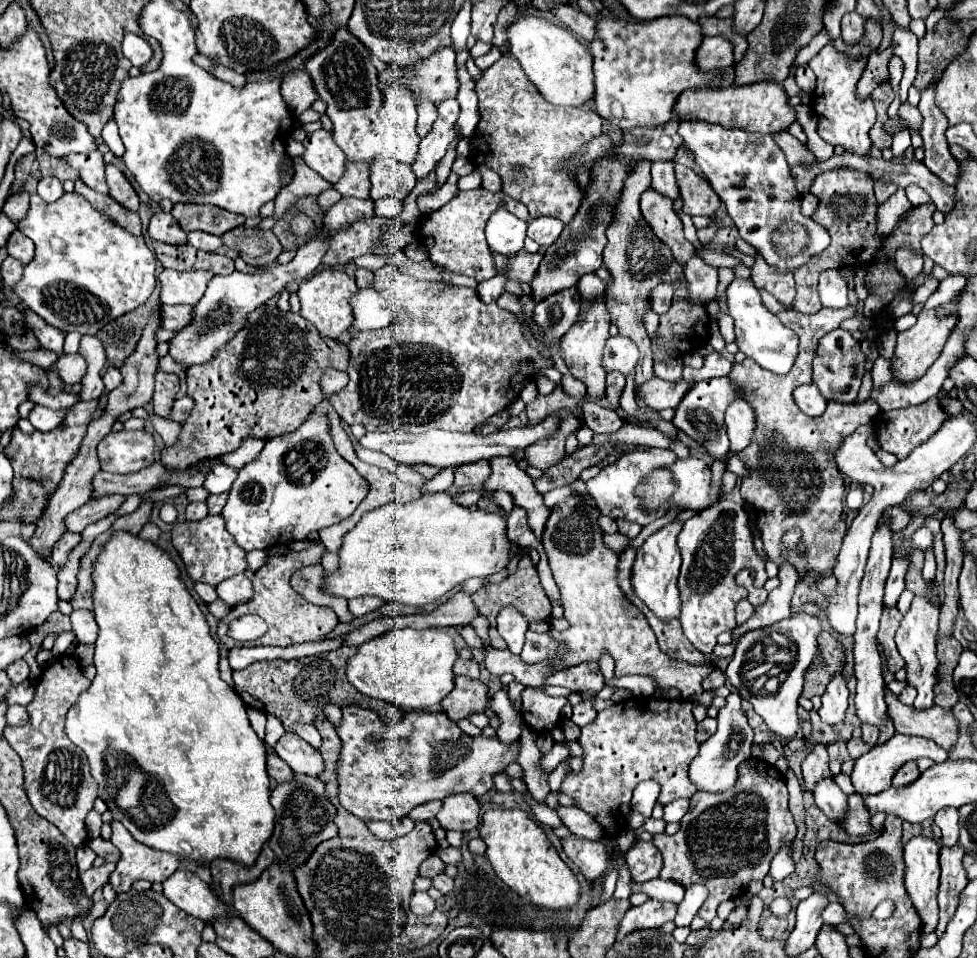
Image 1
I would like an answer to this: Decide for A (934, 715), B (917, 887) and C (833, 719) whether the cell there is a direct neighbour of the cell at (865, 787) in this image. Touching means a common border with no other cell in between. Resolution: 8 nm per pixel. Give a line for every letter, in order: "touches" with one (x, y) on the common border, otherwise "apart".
A: touches (925, 738)
B: apart
C: apart

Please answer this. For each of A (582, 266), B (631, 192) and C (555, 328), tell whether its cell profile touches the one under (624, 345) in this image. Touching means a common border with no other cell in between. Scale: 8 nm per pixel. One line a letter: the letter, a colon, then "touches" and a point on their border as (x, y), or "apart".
A: apart
B: touches (636, 345)
C: apart

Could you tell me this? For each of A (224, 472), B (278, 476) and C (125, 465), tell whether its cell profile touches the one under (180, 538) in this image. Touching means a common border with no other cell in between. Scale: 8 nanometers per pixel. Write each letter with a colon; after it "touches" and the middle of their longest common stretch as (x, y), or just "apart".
A: apart
B: touches (231, 535)
C: apart

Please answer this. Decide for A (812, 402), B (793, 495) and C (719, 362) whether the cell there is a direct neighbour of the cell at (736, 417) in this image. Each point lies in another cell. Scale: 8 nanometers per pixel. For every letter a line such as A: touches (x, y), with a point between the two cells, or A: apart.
A: apart
B: touches (755, 423)
C: apart

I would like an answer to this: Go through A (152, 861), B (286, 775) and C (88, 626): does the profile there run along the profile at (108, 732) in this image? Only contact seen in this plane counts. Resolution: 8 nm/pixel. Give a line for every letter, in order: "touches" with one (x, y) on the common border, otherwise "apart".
A: touches (142, 842)
B: touches (266, 765)
C: touches (96, 625)

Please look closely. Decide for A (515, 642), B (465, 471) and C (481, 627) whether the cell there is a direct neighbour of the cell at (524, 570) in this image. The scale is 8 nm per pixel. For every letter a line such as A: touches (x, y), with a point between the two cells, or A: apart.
A: touches (497, 615)
B: apart
C: touches (488, 626)

